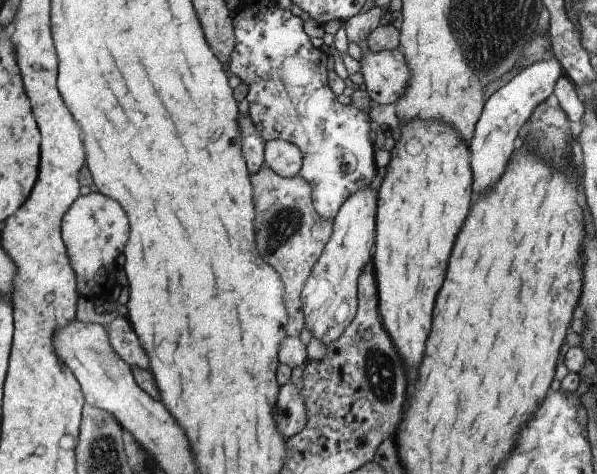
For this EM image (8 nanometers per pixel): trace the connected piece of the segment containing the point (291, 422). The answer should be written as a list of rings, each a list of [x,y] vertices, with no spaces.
[[[288,381],[280,390],[274,416],[278,416],[277,429],[286,440],[305,429],[307,416],[303,395],[291,381]]]

